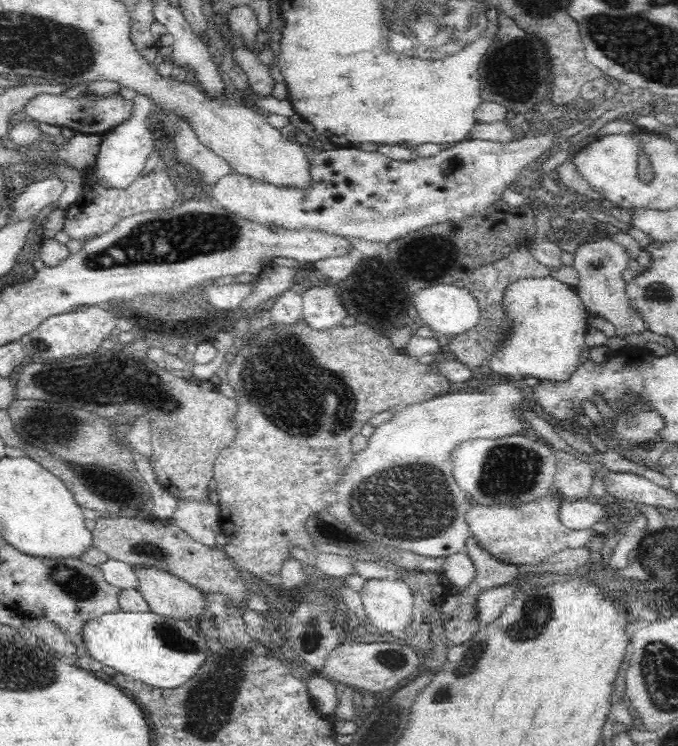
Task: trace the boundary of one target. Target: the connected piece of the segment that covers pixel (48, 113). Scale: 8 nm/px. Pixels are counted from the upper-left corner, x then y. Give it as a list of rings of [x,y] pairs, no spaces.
[[[40,94],[38,98],[25,104],[23,112],[29,114],[32,118],[37,118],[39,122],[54,124],[56,126],[66,126],[82,134],[104,135],[109,130],[115,129],[123,122],[129,121],[133,116],[134,100],[124,100],[117,94],[106,94],[106,96],[90,96],[82,94],[80,98],[66,98],[62,95]]]

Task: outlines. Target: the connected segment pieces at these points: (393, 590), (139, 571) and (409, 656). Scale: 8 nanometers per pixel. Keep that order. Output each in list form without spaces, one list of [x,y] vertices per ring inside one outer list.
[[[390,578],[367,580],[358,592],[372,629],[404,632],[413,621],[413,591],[404,581]]]
[[[144,566],[142,568],[134,567],[134,571],[139,580],[138,592],[149,604],[149,610],[160,616],[195,623],[198,618],[204,616],[205,610],[209,608],[208,597],[200,589],[172,574]]]
[[[405,642],[387,643],[342,643],[338,645],[326,659],[319,675],[328,678],[335,684],[342,682],[362,692],[384,692],[400,684],[421,665],[420,652]]]

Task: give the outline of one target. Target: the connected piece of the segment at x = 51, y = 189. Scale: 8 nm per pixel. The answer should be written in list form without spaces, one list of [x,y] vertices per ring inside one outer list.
[[[47,177],[44,180],[30,183],[13,200],[11,208],[15,211],[10,221],[16,222],[28,216],[46,212],[56,204],[64,189],[64,181],[56,177]]]

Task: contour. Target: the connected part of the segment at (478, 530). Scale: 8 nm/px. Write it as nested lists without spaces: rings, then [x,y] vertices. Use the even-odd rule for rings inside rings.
[[[552,489],[552,490],[550,490],[550,491],[548,491],[548,492],[547,492],[547,494],[546,494],[546,495],[542,495],[542,496],[539,496],[539,498],[538,498],[538,499],[532,499],[532,500],[531,500],[531,502],[530,502],[530,503],[524,503],[524,504],[508,504],[508,503],[506,503],[506,502],[498,502],[498,503],[494,503],[494,504],[491,504],[491,506],[484,506],[484,505],[482,505],[482,504],[480,504],[480,503],[476,503],[476,504],[474,504],[474,503],[472,503],[472,502],[471,502],[471,503],[470,503],[470,508],[468,508],[468,510],[467,510],[467,512],[466,512],[466,513],[465,513],[465,519],[466,519],[466,522],[467,522],[467,523],[468,523],[468,528],[469,528],[469,532],[470,532],[470,534],[471,534],[471,535],[472,535],[472,536],[473,536],[473,537],[474,537],[474,538],[475,538],[475,539],[476,539],[476,541],[478,541],[478,544],[479,544],[479,545],[480,545],[480,546],[481,546],[481,547],[482,547],[482,548],[483,548],[483,549],[486,549],[486,552],[488,552],[488,553],[490,553],[490,554],[492,554],[492,556],[494,556],[494,558],[497,558],[497,560],[500,560],[500,561],[501,561],[501,562],[504,562],[504,563],[506,563],[506,564],[509,564],[509,565],[514,565],[514,566],[518,566],[518,565],[522,565],[522,564],[528,564],[528,565],[540,565],[540,564],[541,564],[541,563],[542,563],[542,562],[544,562],[544,560],[545,560],[545,559],[546,559],[546,558],[548,558],[548,556],[550,556],[550,554],[554,554],[554,552],[558,552],[558,551],[559,551],[559,550],[564,550],[564,549],[566,549],[566,548],[578,548],[578,547],[582,547],[582,544],[586,544],[586,542],[588,542],[588,538],[590,538],[590,536],[591,536],[591,538],[595,538],[595,537],[597,537],[597,536],[598,536],[598,535],[600,535],[600,536],[604,536],[604,537],[605,537],[605,538],[607,538],[607,536],[605,536],[605,535],[601,535],[601,533],[598,533],[598,532],[597,532],[597,531],[596,531],[596,530],[594,530],[594,529],[587,529],[587,530],[584,530],[584,531],[578,531],[578,530],[572,530],[572,529],[568,529],[568,528],[566,528],[566,526],[564,526],[564,525],[563,525],[563,524],[562,524],[562,521],[561,521],[561,517],[560,517],[560,513],[561,513],[561,508],[562,508],[562,504],[563,504],[563,502],[564,502],[564,499],[562,499],[562,496],[560,496],[560,495],[558,495],[558,492],[556,492],[556,491],[555,491],[555,490],[554,490],[554,489]]]

